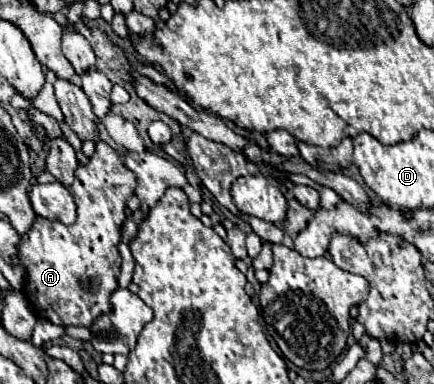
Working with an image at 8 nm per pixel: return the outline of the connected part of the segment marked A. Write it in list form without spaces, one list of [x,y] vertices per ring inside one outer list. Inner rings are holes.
[[[106,142],[96,144],[96,154],[90,158],[86,166],[80,166],[76,170],[76,180],[72,184],[74,188],[74,202],[78,206],[78,218],[74,224],[66,226],[62,222],[52,222],[46,218],[34,220],[34,226],[22,236],[18,244],[18,260],[26,270],[26,282],[24,282],[24,294],[30,304],[30,310],[40,318],[48,320],[56,326],[68,328],[68,326],[84,326],[90,328],[94,320],[102,314],[110,314],[110,296],[118,288],[118,270],[120,270],[120,254],[118,254],[118,242],[120,242],[120,226],[126,220],[126,200],[134,194],[136,188],[136,176],[122,164],[118,152],[114,152]]]

